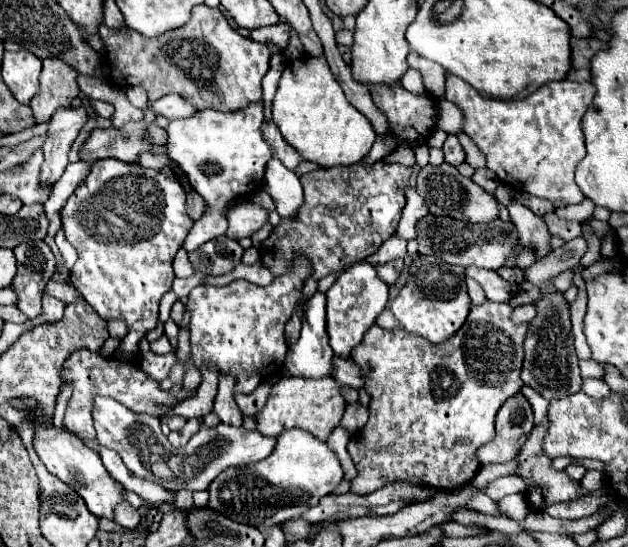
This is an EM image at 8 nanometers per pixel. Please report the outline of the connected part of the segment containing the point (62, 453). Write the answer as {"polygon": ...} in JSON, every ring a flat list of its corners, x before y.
{"polygon":[[37,418,33,422,37,426,35,450,37,450,39,458,41,458,41,462,47,466,47,470,51,474,55,474,59,480,63,480,67,486,71,486,85,500,91,514,95,514,97,518,113,520,115,518,115,506,125,502,125,490,121,486,117,486,115,480,111,480,111,476,107,474,99,454,93,452,75,434,71,434,67,430,59,432,59,430,55,430,53,424,45,426]]}

